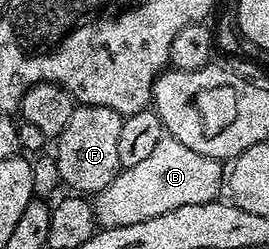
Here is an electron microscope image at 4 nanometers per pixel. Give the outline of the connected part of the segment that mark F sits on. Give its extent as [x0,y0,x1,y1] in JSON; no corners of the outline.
[55,103,124,193]

